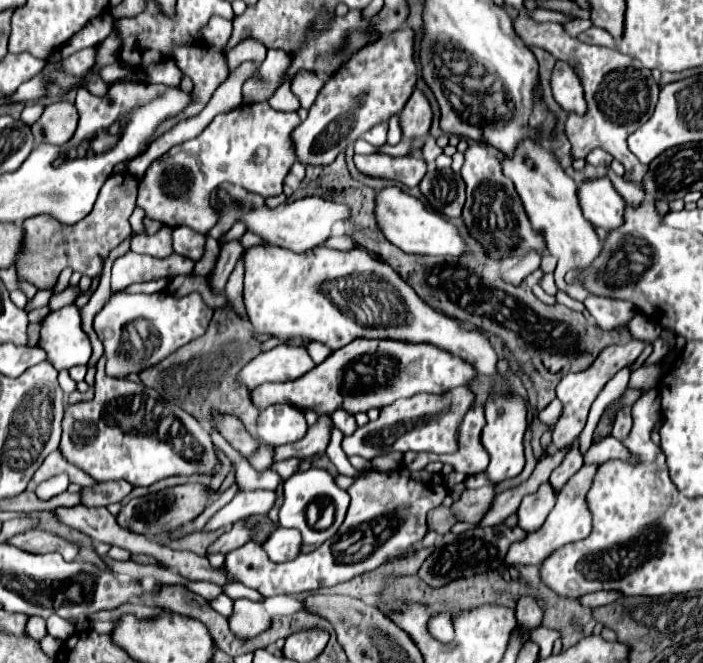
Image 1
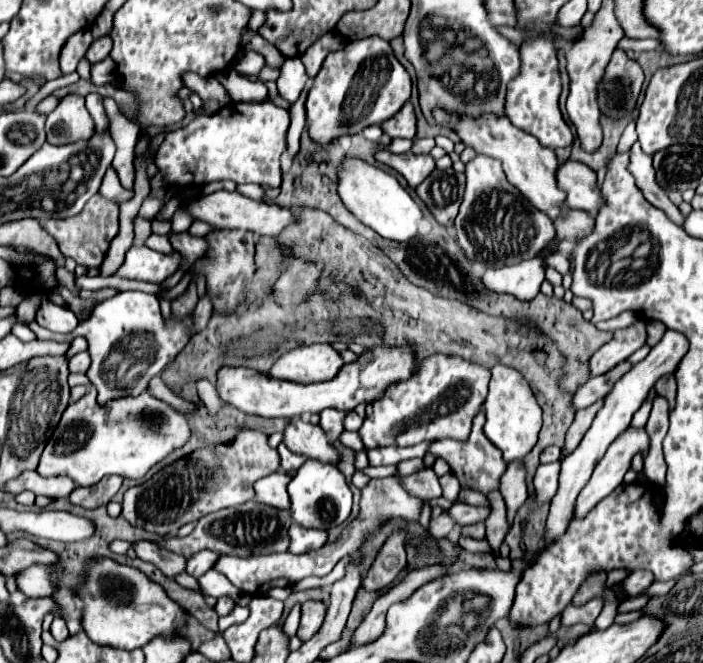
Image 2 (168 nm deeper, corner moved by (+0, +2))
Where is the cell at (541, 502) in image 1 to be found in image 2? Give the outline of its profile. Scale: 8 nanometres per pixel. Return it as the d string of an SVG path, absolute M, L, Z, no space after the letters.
M559 461L537 467L537 473L533 477L537 505L549 503L553 499L553 495L557 491L557 479L559 479Z

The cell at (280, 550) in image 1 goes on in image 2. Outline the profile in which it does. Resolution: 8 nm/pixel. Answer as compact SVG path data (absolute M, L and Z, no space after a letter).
M293 523L289 535L291 535L289 551L291 553L307 553L307 551L323 547L327 543L329 533L325 529L309 529L299 523Z

